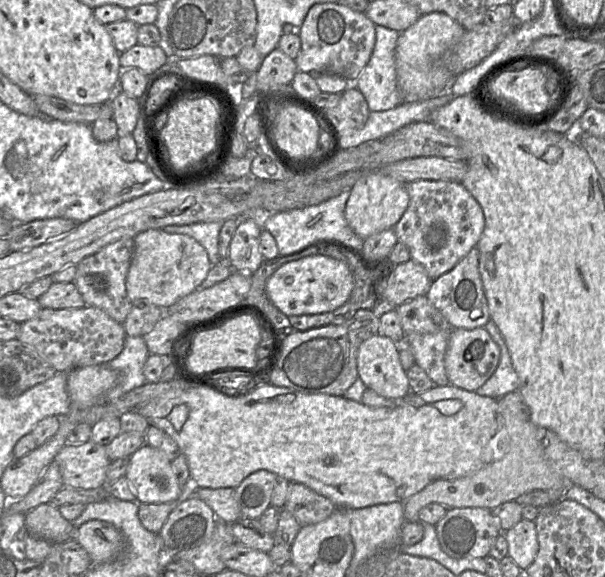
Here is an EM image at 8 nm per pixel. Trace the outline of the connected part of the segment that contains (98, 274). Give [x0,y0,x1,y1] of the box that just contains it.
[74,237,134,323]

